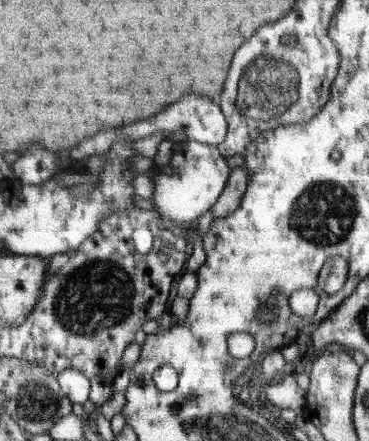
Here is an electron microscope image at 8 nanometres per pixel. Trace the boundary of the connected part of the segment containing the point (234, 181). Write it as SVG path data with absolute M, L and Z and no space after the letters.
M242 166L232 170L225 191L223 191L219 201L210 209L214 216L214 221L229 217L233 212L239 209L249 182L250 177L246 167Z

